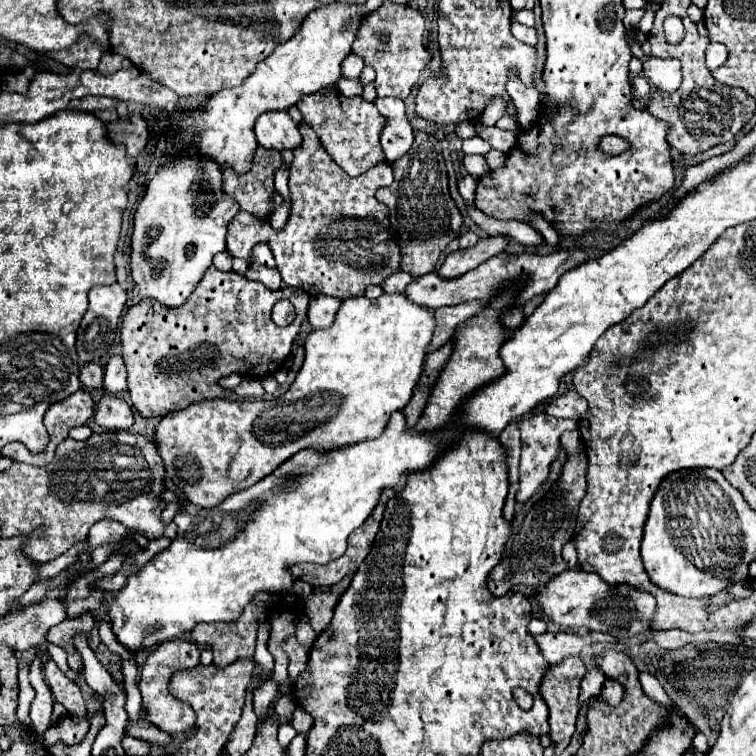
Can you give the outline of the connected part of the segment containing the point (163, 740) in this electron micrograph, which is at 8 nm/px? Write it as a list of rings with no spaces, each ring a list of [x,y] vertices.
[[[140,719],[140,721],[128,721],[126,723],[126,733],[130,737],[144,739],[144,741],[152,741],[152,743],[158,743],[158,745],[168,745],[170,743],[170,737],[166,733],[158,731],[154,725],[150,725],[144,719]]]

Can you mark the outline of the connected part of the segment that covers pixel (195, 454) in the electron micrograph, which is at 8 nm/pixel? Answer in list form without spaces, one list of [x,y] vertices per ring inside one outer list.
[[[384,293],[374,301],[366,297],[344,299],[332,327],[314,329],[306,337],[304,363],[294,383],[282,397],[272,401],[208,399],[162,417],[160,425],[156,427],[156,445],[164,459],[168,477],[184,491],[186,501],[208,509],[216,507],[232,493],[252,487],[302,449],[312,447],[320,453],[328,453],[380,437],[390,415],[394,411],[402,411],[412,397],[416,381],[422,373],[426,347],[432,339],[434,325],[432,309],[412,305],[404,293]]]

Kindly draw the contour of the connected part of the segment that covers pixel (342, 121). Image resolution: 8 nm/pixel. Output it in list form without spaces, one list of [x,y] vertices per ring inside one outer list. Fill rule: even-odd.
[[[326,91],[316,95],[302,97],[296,107],[300,109],[304,121],[314,127],[324,149],[330,157],[352,177],[362,175],[364,171],[386,163],[386,157],[380,147],[380,133],[384,129],[384,117],[378,113],[374,103],[366,103],[362,97],[344,97],[338,91]]]

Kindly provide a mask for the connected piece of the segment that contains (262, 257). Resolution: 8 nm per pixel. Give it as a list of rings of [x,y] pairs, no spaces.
[[[258,243],[252,247],[252,255],[250,255],[250,263],[260,263],[260,265],[268,265],[274,267],[274,255],[268,247],[268,243]]]

